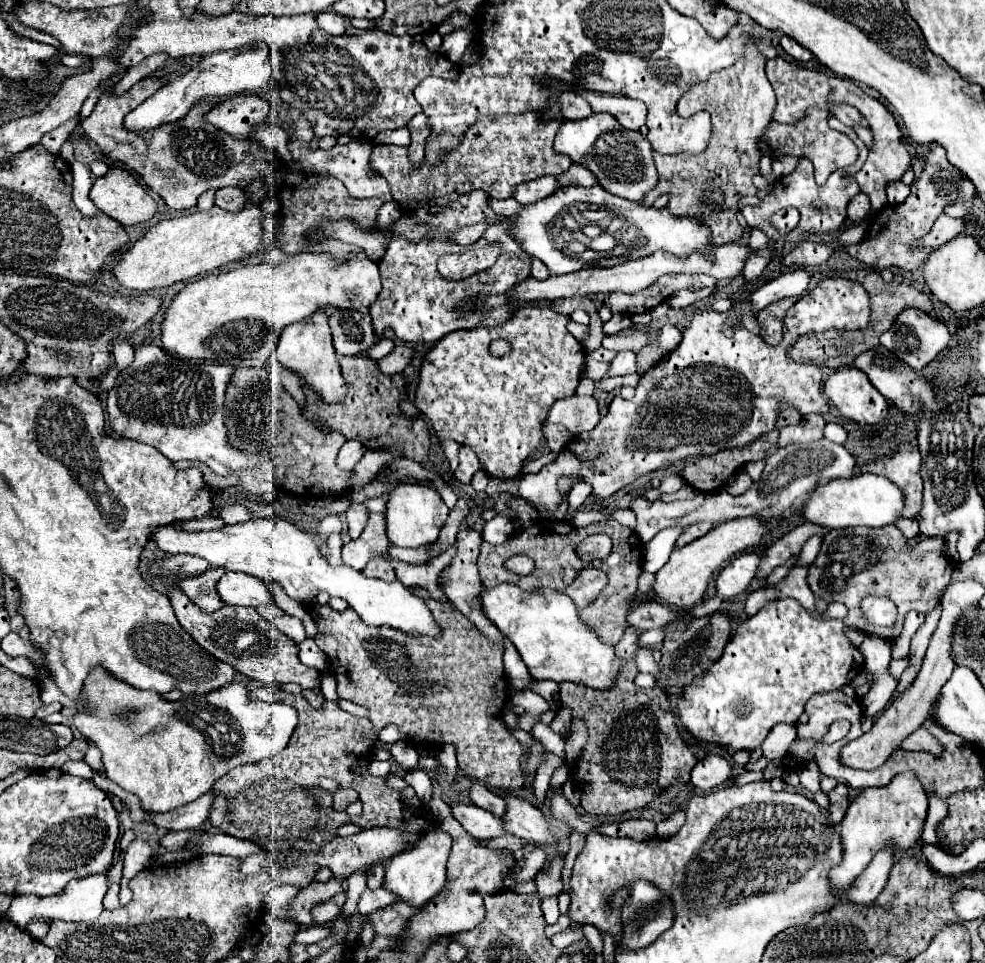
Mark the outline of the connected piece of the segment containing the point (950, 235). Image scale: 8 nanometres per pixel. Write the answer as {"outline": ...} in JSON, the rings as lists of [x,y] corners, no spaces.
{"outline":[[[940,215],[930,231],[930,235],[926,235],[926,239],[918,241],[922,245],[930,245],[930,247],[942,247],[944,243],[952,241],[954,237],[958,237],[964,229],[964,219],[954,219],[948,215]]]}

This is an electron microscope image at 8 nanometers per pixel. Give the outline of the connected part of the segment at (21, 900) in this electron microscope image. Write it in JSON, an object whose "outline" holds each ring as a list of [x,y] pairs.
{"outline":[[[90,875],[90,877],[82,877],[82,879],[72,879],[60,893],[56,893],[52,897],[16,895],[12,899],[12,905],[10,905],[6,915],[20,929],[26,929],[26,925],[33,920],[84,921],[84,923],[92,923],[94,919],[98,919],[104,910],[102,897],[104,897],[106,889],[108,889],[106,875]]]}

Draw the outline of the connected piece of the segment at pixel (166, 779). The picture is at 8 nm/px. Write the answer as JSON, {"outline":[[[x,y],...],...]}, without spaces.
{"outline":[[[92,667],[82,695],[86,703],[76,715],[76,729],[102,751],[108,779],[138,795],[142,807],[156,813],[198,799],[212,789],[218,777],[238,765],[278,755],[298,723],[294,707],[250,701],[240,683],[230,683],[206,695],[166,701],[156,691],[130,687],[104,667]]]}

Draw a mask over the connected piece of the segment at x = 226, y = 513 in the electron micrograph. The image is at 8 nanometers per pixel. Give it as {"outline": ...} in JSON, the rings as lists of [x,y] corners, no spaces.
{"outline":[[[230,507],[230,509],[222,509],[220,511],[220,519],[224,521],[224,523],[244,523],[244,521],[250,521],[250,519],[254,519],[250,513],[248,513],[248,509],[244,509],[244,507]]]}

